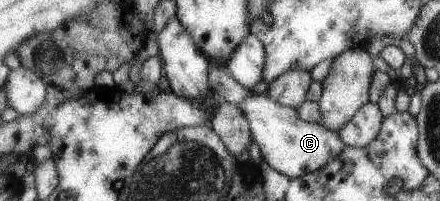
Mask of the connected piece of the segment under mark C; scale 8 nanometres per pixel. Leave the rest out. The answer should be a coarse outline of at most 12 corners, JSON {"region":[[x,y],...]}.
{"region":[[250,92],[239,107],[268,164],[291,179],[347,147],[338,131]]}

